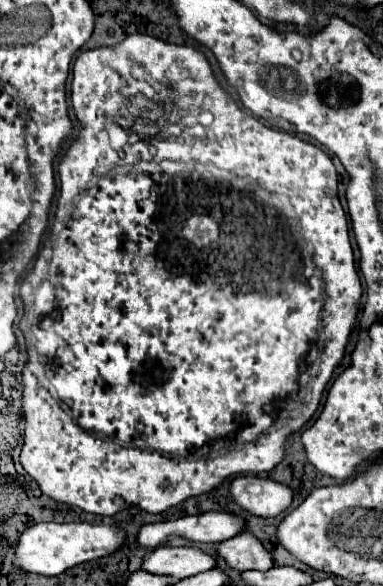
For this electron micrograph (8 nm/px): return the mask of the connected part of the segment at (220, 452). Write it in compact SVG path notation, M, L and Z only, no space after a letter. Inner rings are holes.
M134 33L130 37L126 37L122 43L118 45L112 45L112 47L96 47L96 49L90 49L90 51L82 51L76 61L74 61L74 67L72 67L72 83L70 83L70 99L72 99L72 109L76 113L76 119L80 123L80 133L74 137L72 145L68 147L68 151L62 155L60 159L60 165L58 165L58 177L60 177L60 195L58 195L58 201L56 201L56 233L54 233L54 241L50 245L52 253L50 257L46 259L46 255L42 255L40 251L40 257L36 261L36 265L22 277L22 283L20 283L20 299L24 304L23 317L19 322L19 329L25 336L27 349L36 349L48 363L50 363L50 369L52 369L52 387L56 389L56 395L58 399L54 399L48 389L44 389L38 379L28 371L24 369L22 371L22 411L24 411L24 421L26 421L26 441L24 441L24 447L22 447L22 455L20 455L20 463L24 467L24 471L40 485L42 493L48 495L50 499L54 501L60 501L60 503L66 503L66 505L72 505L72 507L80 507L88 513L94 513L94 515L104 515L104 517L110 517L122 509L126 509L128 505L136 505L148 513L162 513L170 507L176 507L178 503L186 501L188 497L196 497L196 495L202 495L202 493L210 493L214 489L218 489L222 485L222 481L230 475L238 475L238 473L266 473L270 469L274 469L286 455L286 441L290 437L290 433L296 433L304 427L306 421L312 419L312 415L316 413L318 405L320 405L320 397L322 397L322 391L326 387L326 383L330 381L334 369L340 365L342 357L344 357L344 351L346 351L346 345L350 341L350 333L354 331L354 323L356 323L356 315L358 315L358 309L360 309L360 297L362 297L362 285L360 285L360 277L356 273L356 267L354 267L354 255L352 255L352 245L350 245L350 235L348 235L348 221L346 221L346 215L344 215L344 209L340 205L340 199L338 199L338 175L336 175L336 169L330 161L330 157L318 149L316 145L312 143L306 143L302 141L300 137L296 135L290 135L290 133L284 133L284 131L278 131L278 129L272 129L272 127L266 127L264 123L260 123L256 117L250 117L246 115L236 103L234 99L226 93L226 89L216 81L214 73L212 73L212 67L208 63L208 59L204 57L204 53L196 51L194 47L184 47L184 45L172 45L172 43L164 43L162 39L156 39L152 35L146 35L146 33ZM136 97L150 97L152 101L160 101L162 103L162 117L168 117L168 135L196 135L198 133L198 139L190 139L190 141L174 141L174 159L176 161L192 161L192 162L174 162L170 160L165 160L165 170L159 173L144 173L140 171L140 167L132 167L126 175L116 175L116 177L110 177L108 169L112 169L114 165L118 165L118 159L112 159L108 157L110 155L110 145L108 145L108 151L100 147L100 141L108 141L108 131L106 131L106 121L108 117L114 117L114 115L120 115L120 109L126 105L130 105L132 101L136 101ZM316 267L320 270L322 274L322 279L326 279L326 301L324 301L324 293L322 293L322 283L316 285L312 283L312 277L310 277L310 271ZM322 325L322 333L328 335L328 343L326 343L325 349L321 352L321 363L320 371L316 367L316 375L318 379L314 379L314 375L308 371L310 367L310 361L308 361L308 353L312 349L312 343L314 343L314 337L318 333L318 327ZM282 419L284 425L282 429L280 427L274 427L276 423L280 423Z

